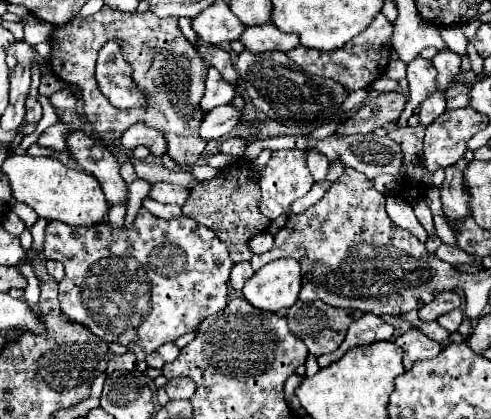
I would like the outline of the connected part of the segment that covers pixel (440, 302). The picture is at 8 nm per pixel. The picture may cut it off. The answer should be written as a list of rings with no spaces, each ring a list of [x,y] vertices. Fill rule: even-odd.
[[[444,290],[444,294],[436,294],[436,300],[432,300],[428,306],[424,306],[418,314],[420,314],[420,320],[432,322],[442,314],[446,314],[454,308],[460,308],[460,304],[462,304],[462,298],[456,290]]]

